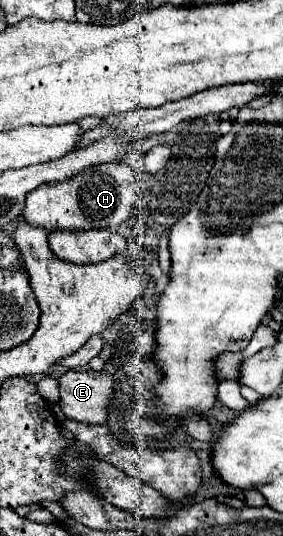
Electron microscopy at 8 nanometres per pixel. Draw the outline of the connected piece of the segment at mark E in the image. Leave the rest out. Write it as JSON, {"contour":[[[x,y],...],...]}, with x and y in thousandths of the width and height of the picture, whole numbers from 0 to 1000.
{"contour":[[[240,690],[205,705],[212,716],[212,757],[233,780],[297,787],[297,791],[367,791],[375,787],[375,761],[403,735],[403,701],[382,694],[332,694],[332,690]]]}

